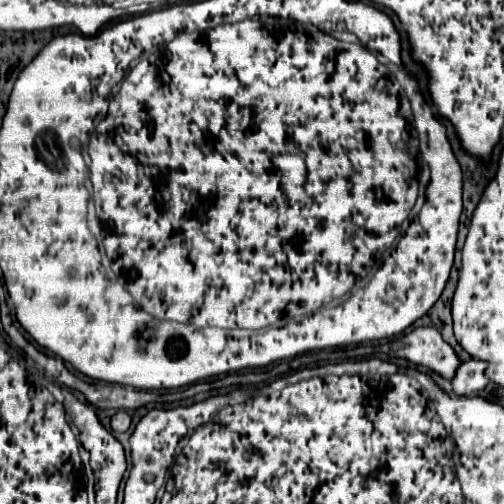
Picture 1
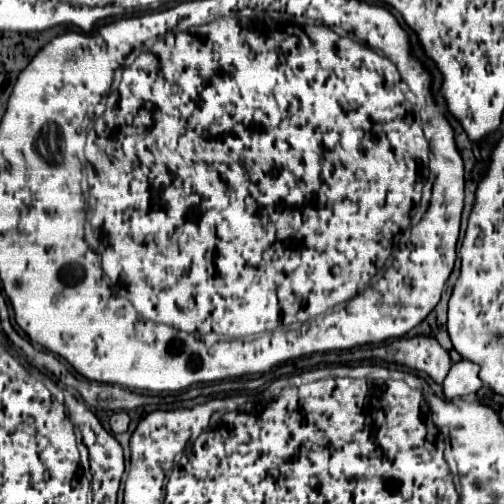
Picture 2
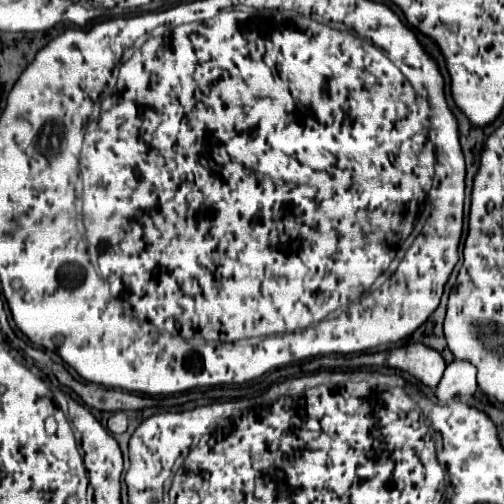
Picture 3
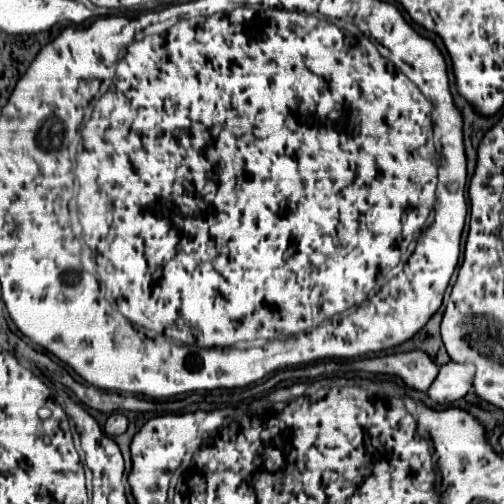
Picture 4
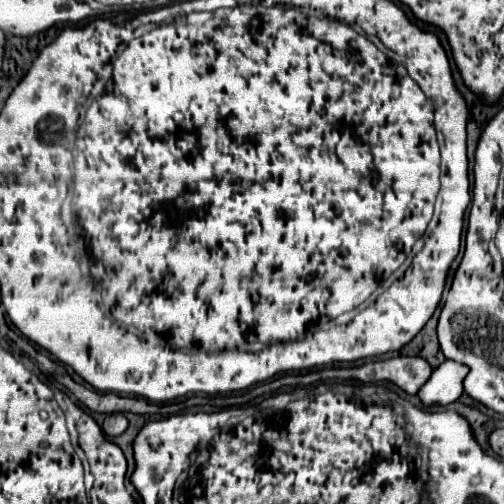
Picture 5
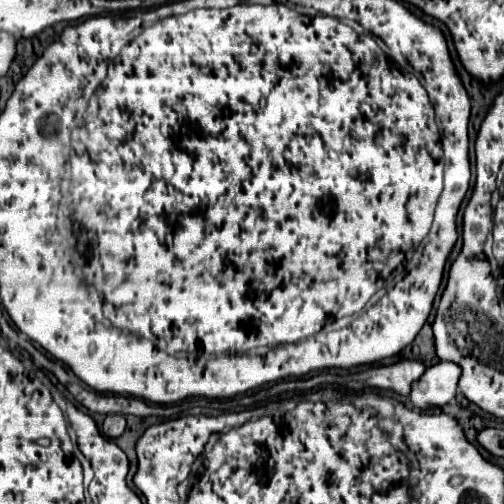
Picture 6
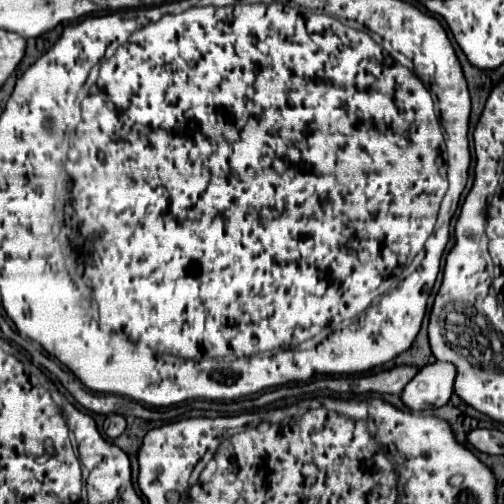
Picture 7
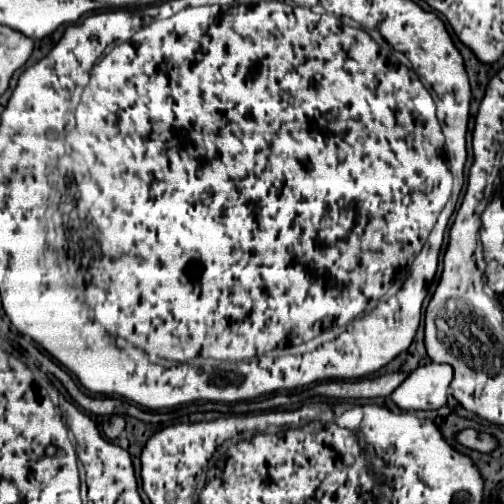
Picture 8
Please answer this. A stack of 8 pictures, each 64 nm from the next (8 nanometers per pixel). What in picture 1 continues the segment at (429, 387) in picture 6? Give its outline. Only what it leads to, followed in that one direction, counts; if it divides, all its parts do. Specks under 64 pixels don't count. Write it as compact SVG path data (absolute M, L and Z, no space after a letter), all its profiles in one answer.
M470 360L470 362L464 362L454 380L452 380L452 386L454 386L454 394L458 396L470 396L470 394L476 394L480 390L486 388L486 384L490 382L488 376L484 374L488 368L488 364L484 364L482 360Z

